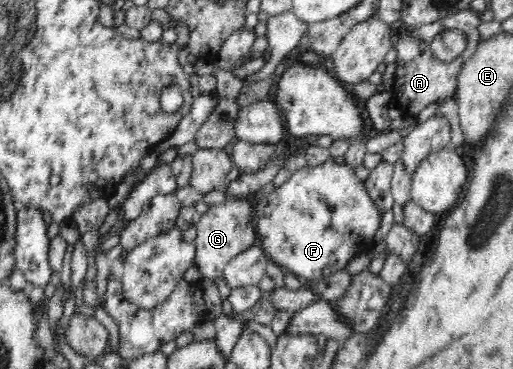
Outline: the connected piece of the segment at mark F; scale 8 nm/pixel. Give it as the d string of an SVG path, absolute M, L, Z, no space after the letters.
M332 157L324 163L297 169L282 185L267 195L255 197L257 245L278 266L291 271L297 277L308 280L320 280L340 271L356 256L371 255L374 235L380 229L383 213L378 210L374 200L366 191L365 182L354 174L354 168L348 164L336 163Z

